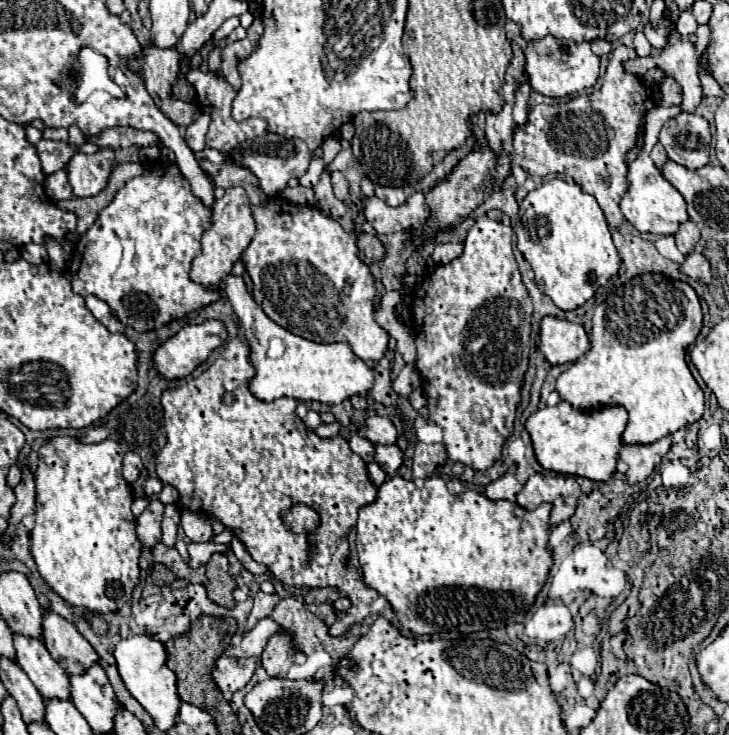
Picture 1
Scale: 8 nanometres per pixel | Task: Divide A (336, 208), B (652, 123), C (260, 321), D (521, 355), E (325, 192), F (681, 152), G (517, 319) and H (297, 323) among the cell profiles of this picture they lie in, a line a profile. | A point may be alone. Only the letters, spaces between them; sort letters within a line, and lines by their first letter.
A E
B
C
D G
F
H

